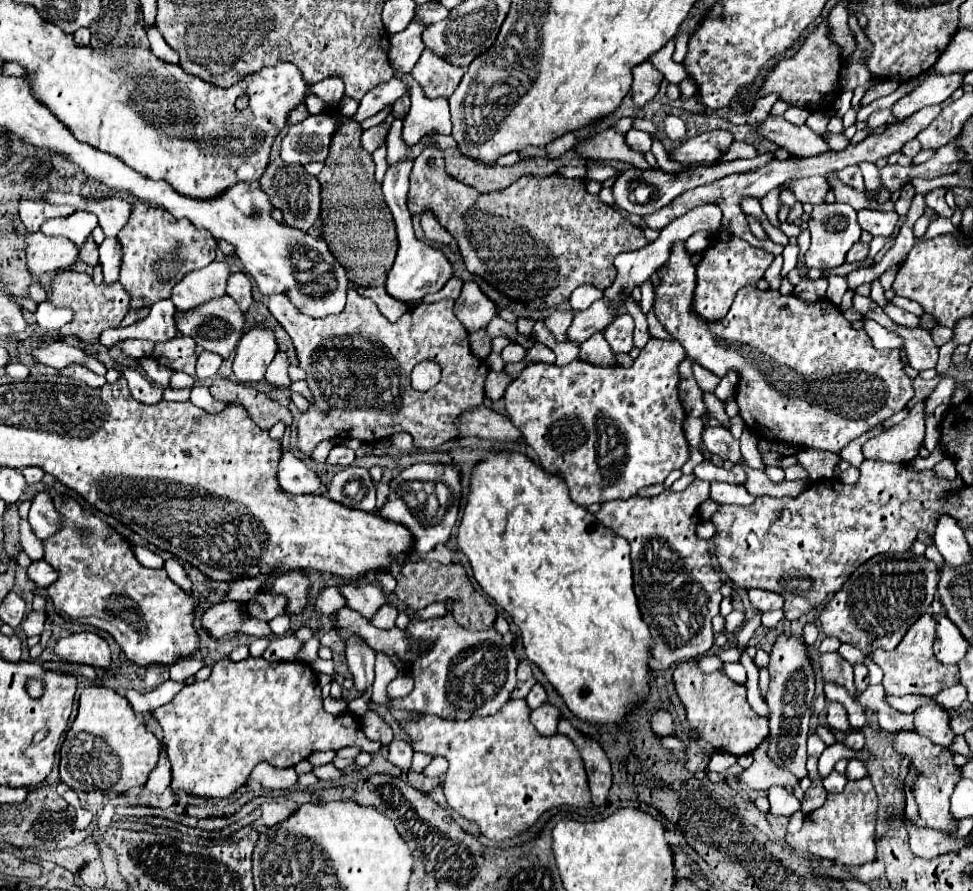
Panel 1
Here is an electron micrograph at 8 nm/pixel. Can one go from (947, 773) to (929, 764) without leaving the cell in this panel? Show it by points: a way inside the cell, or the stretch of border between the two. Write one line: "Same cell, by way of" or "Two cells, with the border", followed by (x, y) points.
Same cell, by way of (938, 772)

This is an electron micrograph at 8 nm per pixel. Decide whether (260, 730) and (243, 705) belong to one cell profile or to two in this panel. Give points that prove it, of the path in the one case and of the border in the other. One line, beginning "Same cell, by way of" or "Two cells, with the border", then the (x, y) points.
Same cell, by way of (259, 715)

